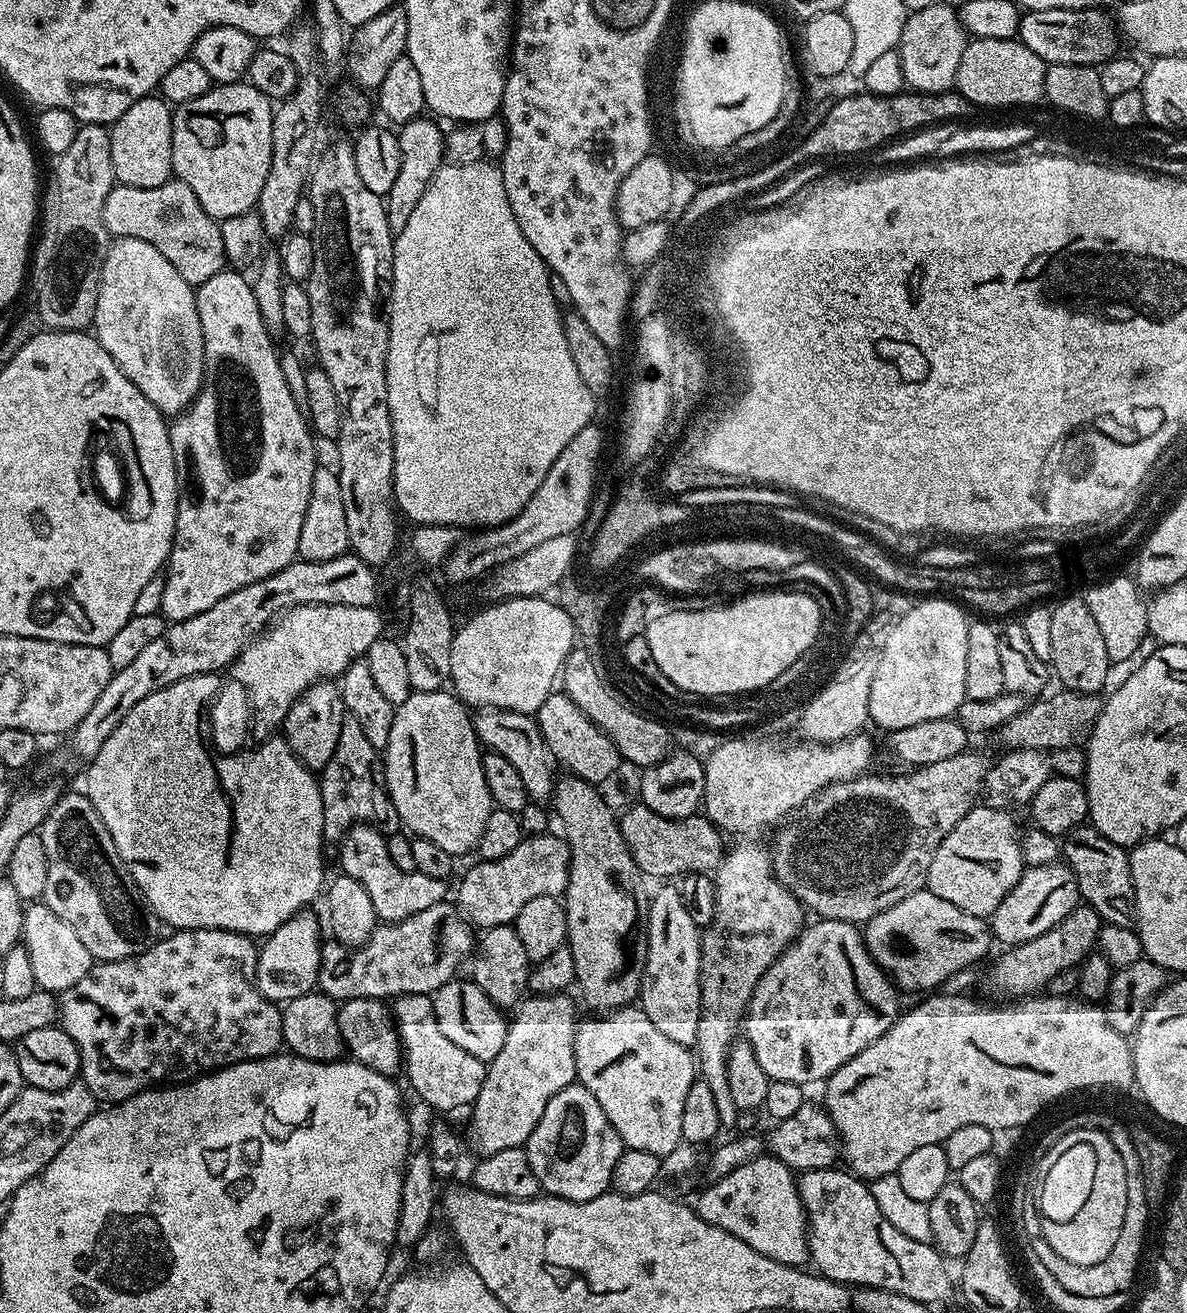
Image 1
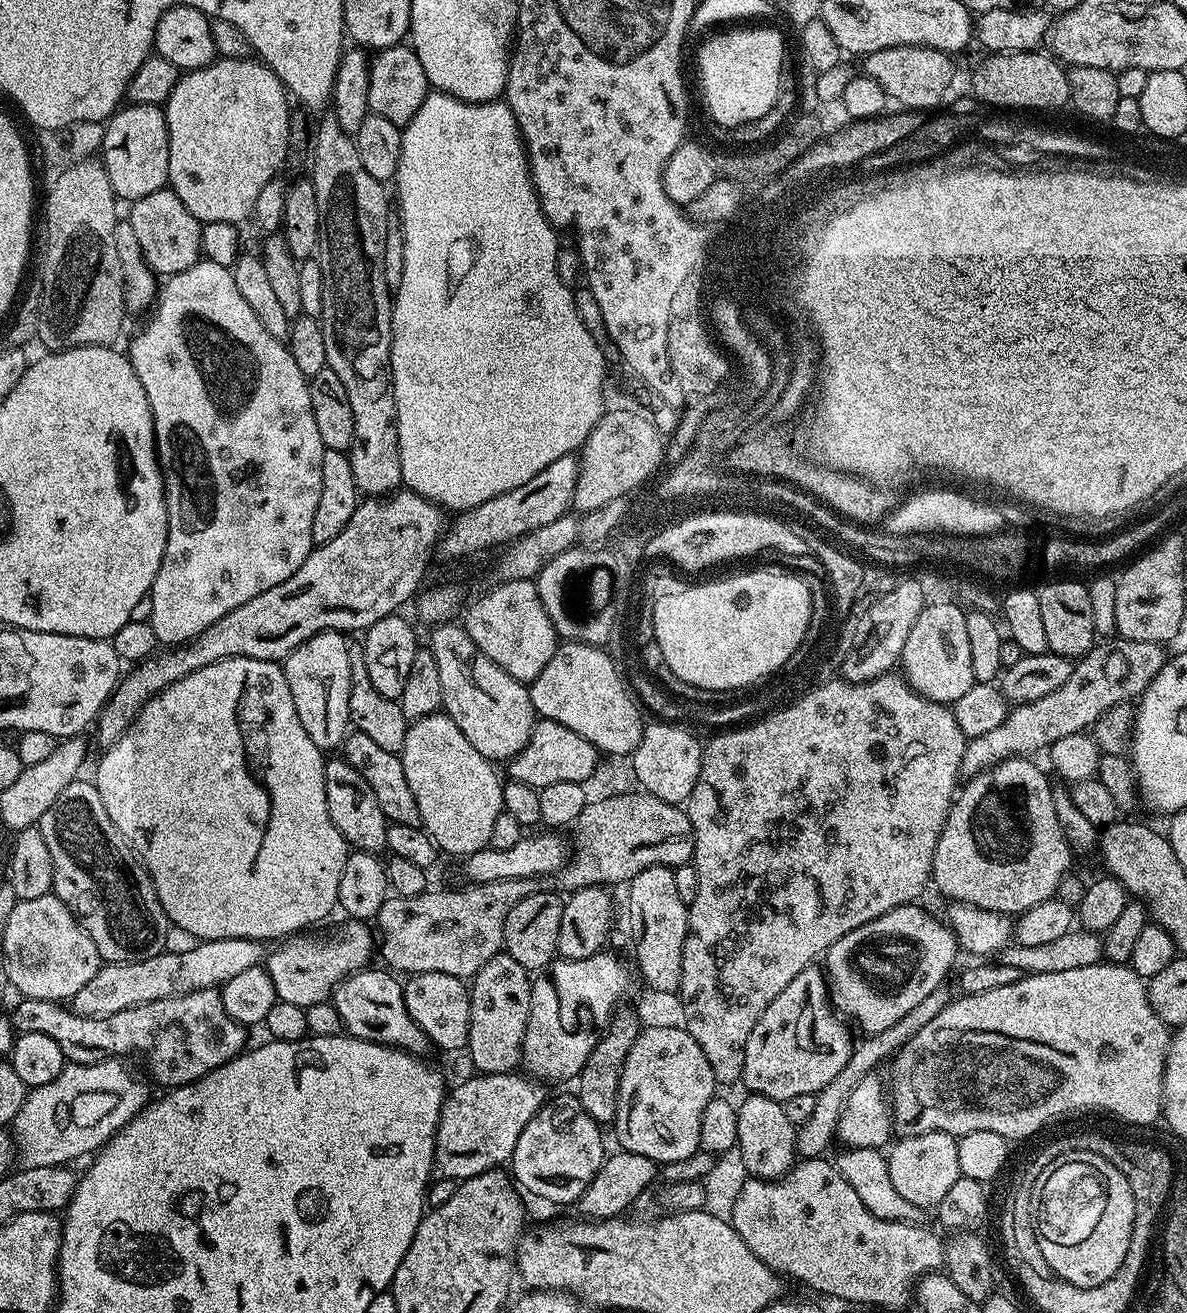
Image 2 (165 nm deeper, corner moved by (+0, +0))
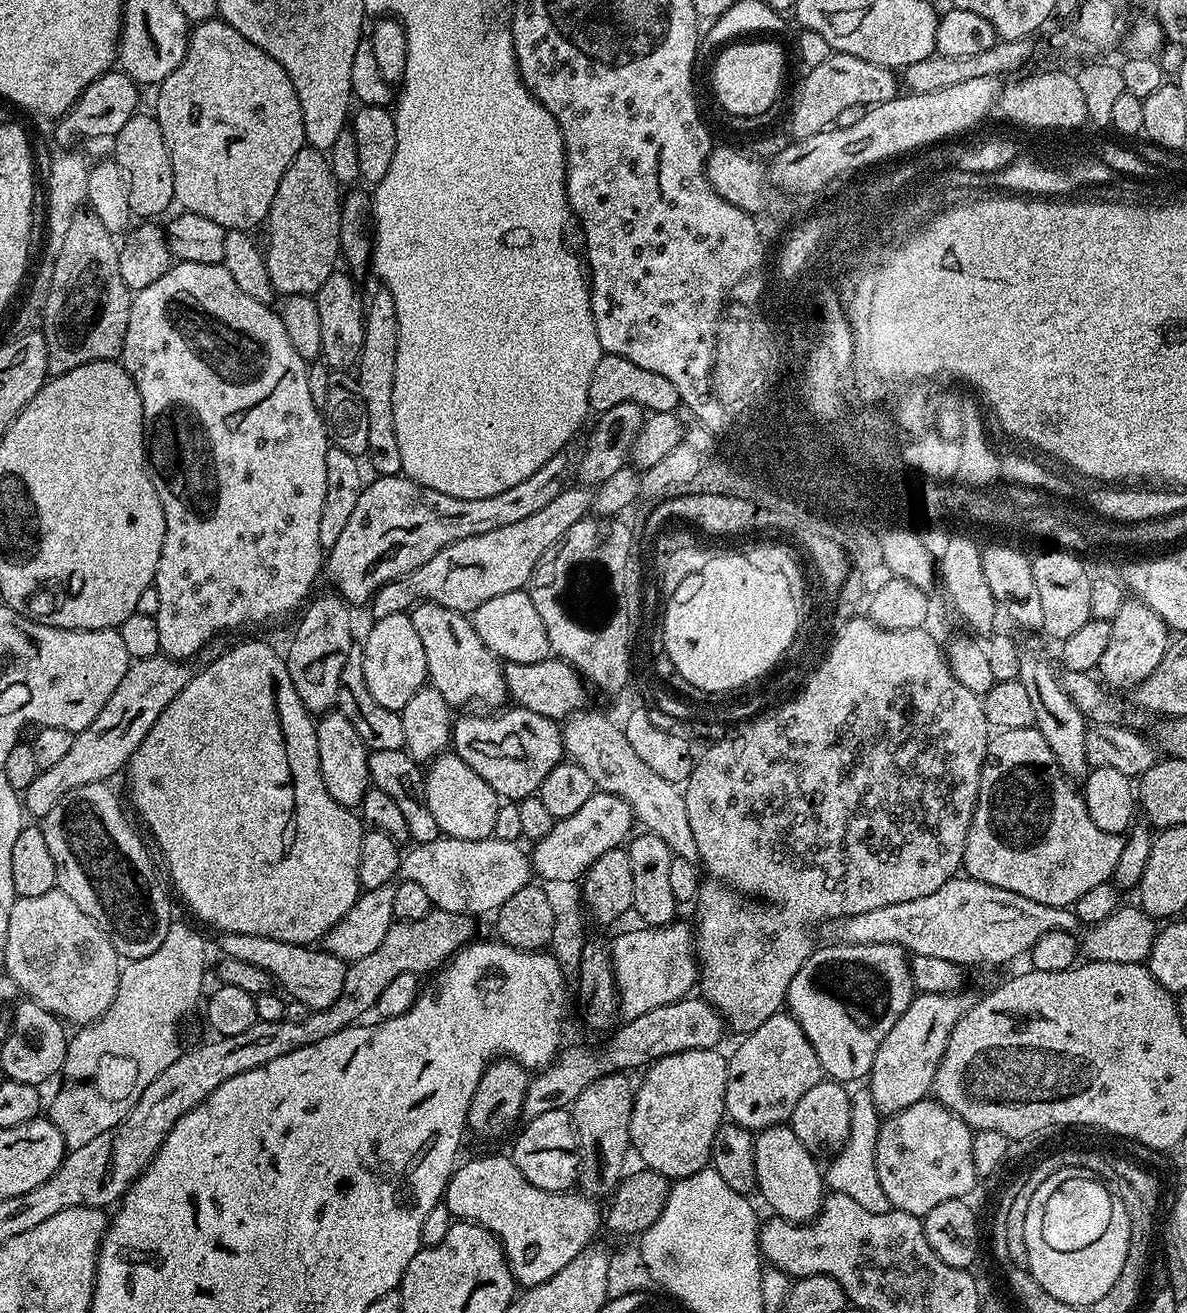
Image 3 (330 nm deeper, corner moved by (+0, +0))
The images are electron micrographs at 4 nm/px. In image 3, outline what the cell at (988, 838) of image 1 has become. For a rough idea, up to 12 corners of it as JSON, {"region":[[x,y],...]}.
{"region":[[1034,726],[988,741],[963,871],[1046,906],[1109,883],[1098,830]]}

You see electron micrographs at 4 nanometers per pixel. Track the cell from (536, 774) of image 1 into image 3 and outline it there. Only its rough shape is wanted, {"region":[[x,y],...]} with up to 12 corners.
{"region":[[465,613],[410,618],[431,687],[453,710],[509,699],[504,664]]}

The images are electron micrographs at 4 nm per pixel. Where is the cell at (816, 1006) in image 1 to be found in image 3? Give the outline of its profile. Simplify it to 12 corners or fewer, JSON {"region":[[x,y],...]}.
{"region":[[787,1011],[727,1057],[724,1110],[749,1130],[791,1121],[818,1086],[814,1046]]}

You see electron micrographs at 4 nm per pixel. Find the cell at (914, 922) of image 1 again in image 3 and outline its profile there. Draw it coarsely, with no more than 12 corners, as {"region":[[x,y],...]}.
{"region":[[896,944],[817,947],[787,1011],[825,1077],[869,1075],[910,1006]]}

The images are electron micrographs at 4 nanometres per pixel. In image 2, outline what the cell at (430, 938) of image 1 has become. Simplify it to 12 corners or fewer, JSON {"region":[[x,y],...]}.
{"region":[[360,922],[325,940],[297,934],[267,953],[279,1003],[327,1004],[373,963]]}

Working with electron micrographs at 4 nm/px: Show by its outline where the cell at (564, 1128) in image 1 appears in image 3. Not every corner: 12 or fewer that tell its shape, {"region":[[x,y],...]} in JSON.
{"region":[[567,1108],[528,1120],[510,1151],[542,1190],[569,1191],[581,1165]]}

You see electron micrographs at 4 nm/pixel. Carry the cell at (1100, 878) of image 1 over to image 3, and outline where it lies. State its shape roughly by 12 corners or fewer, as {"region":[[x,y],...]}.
{"region":[[1021,651],[1034,727],[1073,782],[1090,724],[1040,652]]}

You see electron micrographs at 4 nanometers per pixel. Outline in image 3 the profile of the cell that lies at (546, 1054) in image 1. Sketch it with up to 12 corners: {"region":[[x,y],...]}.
{"region":[[620,932],[612,969],[625,1021],[697,987],[694,932]]}

